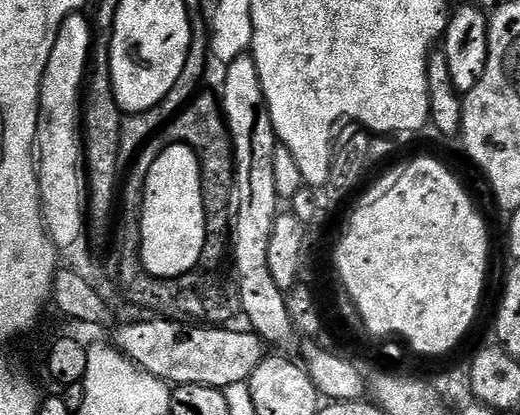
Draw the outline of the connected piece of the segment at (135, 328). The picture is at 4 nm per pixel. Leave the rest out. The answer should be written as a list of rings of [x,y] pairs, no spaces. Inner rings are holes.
[[[156,317],[147,321],[151,322],[131,322],[128,326],[121,327],[115,334],[113,345],[124,359],[136,362],[142,370],[157,376],[162,382],[168,384],[175,386],[197,384],[224,391],[231,384],[247,382],[257,368],[257,364],[261,364],[265,357],[263,339],[246,329],[243,329],[244,331],[231,330],[235,328],[220,328],[215,324],[184,324]]]

